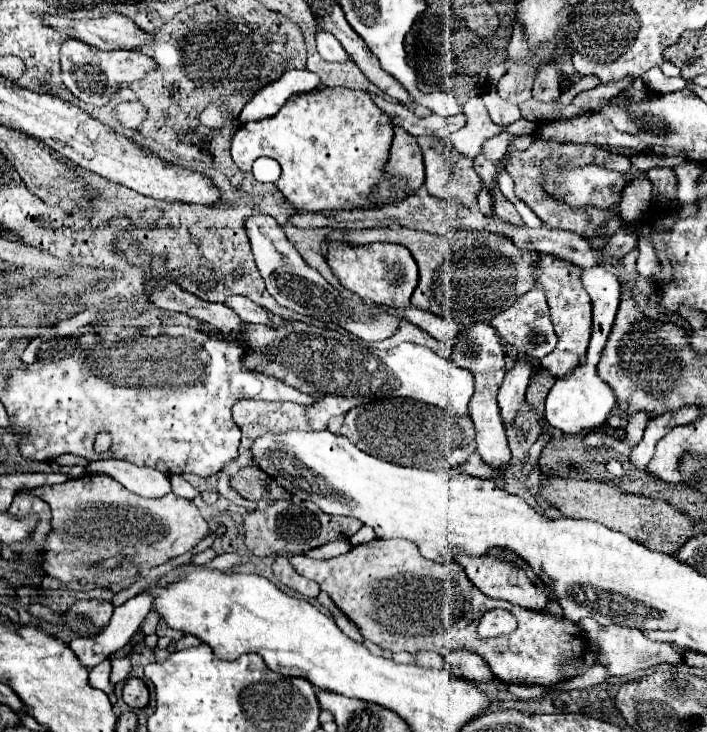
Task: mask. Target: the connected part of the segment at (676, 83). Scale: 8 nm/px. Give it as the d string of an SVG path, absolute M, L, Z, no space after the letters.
M659 66L645 72L643 82L645 82L647 88L657 90L657 92L675 92L675 90L681 90L681 88L687 86L687 82L683 78L667 78L667 76L663 76Z

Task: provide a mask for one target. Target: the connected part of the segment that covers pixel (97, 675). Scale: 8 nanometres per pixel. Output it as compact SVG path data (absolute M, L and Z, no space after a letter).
M103 660L97 668L91 668L91 672L89 672L89 684L93 688L99 688L99 690L109 694L109 692L113 692L113 684L111 684L109 676L111 676L111 662Z

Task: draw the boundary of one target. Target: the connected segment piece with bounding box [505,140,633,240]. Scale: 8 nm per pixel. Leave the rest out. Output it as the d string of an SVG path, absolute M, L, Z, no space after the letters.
M533 140L533 144L527 150L523 150L523 152L519 152L515 146L509 144L509 158L505 162L505 168L515 180L515 196L521 202L525 202L543 220L545 226L571 230L571 232L577 232L579 236L583 236L585 240L593 240L593 238L603 234L603 226L607 224L609 218L619 214L619 208L617 206L611 206L611 208L595 208L595 206L579 206L579 208L575 208L575 206L567 206L565 202L555 200L543 188L543 172L545 170L549 170L549 168L581 168L581 166L589 166L589 164L619 172L621 176L625 176L627 182L633 180L633 176L631 176L631 160L627 156L601 150L601 148L593 146L593 144L591 146L589 144L585 144L585 146L573 146L573 144L549 146L549 142L535 142Z

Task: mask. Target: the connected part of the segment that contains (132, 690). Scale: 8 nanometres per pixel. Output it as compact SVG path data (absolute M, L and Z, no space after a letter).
M129 678L123 688L123 700L129 708L143 708L149 702L149 690L141 680Z

